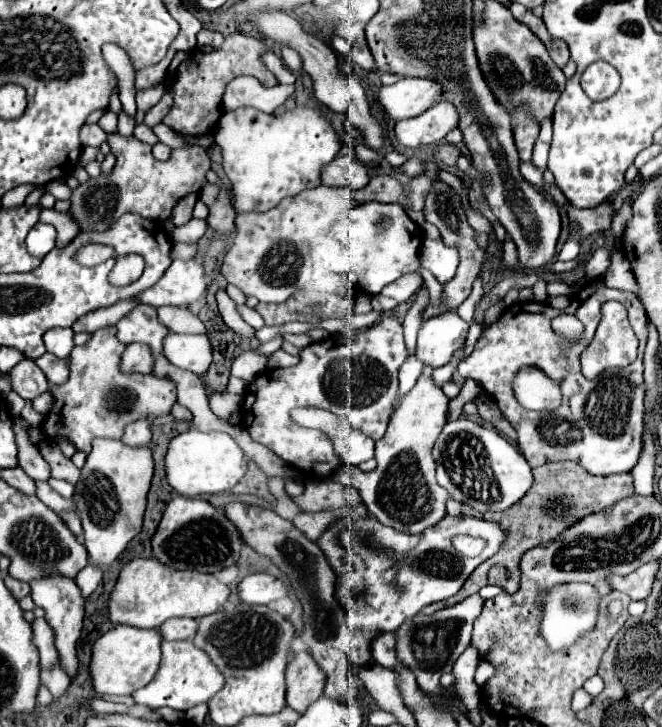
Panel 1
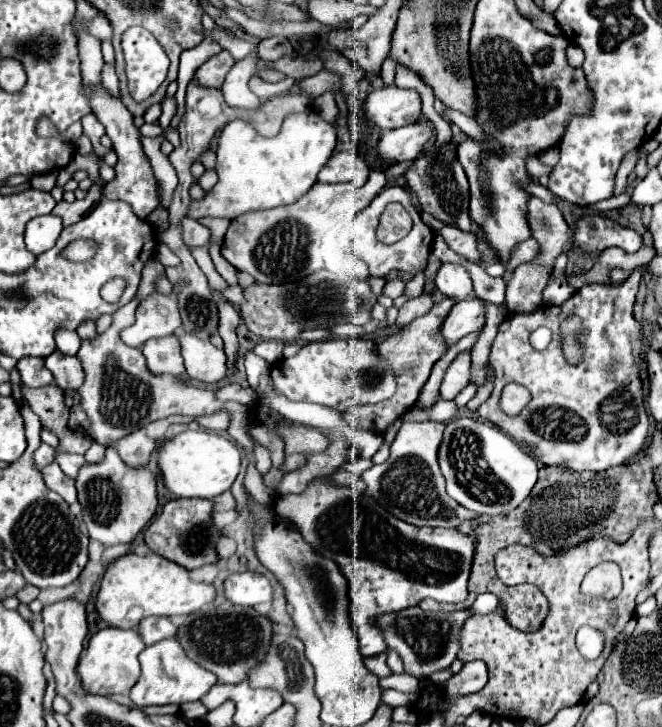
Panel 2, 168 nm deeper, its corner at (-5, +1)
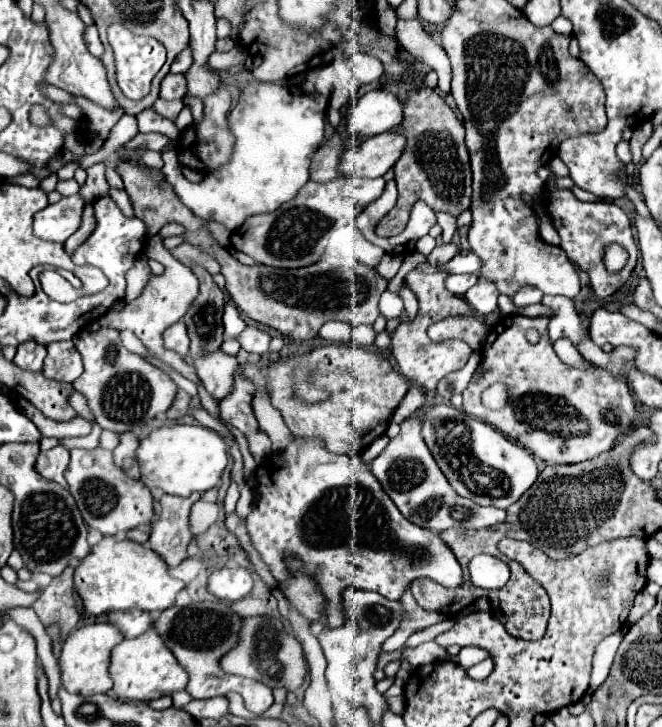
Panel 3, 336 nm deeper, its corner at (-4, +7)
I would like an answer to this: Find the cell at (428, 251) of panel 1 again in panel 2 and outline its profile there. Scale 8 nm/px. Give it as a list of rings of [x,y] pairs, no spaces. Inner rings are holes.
[[[442,264],[436,274],[436,288],[454,300],[464,300],[472,294],[472,280],[464,266]]]

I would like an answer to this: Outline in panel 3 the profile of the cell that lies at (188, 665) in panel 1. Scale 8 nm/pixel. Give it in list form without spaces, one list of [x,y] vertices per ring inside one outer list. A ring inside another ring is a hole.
[[[147,630],[143,636],[133,640],[123,640],[113,648],[111,654],[111,676],[115,680],[113,692],[135,702],[151,702],[155,698],[179,692],[187,688],[187,670],[175,660],[169,648],[163,644],[163,638],[155,630]]]

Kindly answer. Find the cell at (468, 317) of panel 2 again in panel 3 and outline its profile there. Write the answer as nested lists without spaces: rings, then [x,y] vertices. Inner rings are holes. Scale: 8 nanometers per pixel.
[[[481,278],[473,288],[469,288],[465,292],[463,298],[467,298],[467,304],[471,304],[475,314],[487,316],[497,308],[497,296],[499,296],[499,292],[497,292],[495,284]]]

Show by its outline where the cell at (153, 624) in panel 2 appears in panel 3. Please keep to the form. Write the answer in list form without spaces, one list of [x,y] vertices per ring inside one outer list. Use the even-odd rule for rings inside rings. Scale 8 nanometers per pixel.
[[[111,612],[109,622],[115,624],[127,638],[135,638],[151,630],[155,618],[147,612]]]

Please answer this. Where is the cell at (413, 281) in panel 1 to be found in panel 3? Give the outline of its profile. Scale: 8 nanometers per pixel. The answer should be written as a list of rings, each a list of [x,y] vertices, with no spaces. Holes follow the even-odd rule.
[[[385,254],[385,256],[381,258],[379,266],[377,266],[377,272],[379,272],[381,276],[385,276],[385,280],[391,280],[391,278],[397,274],[397,270],[399,270],[401,262],[403,262],[403,258],[401,258],[401,256]]]

